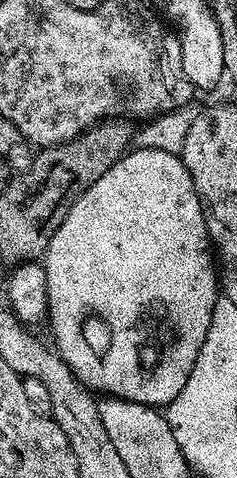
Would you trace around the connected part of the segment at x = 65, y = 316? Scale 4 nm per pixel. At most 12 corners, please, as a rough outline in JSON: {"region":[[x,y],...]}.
{"region":[[131,149],[45,256],[84,388],[166,408],[220,294],[182,158]]}

